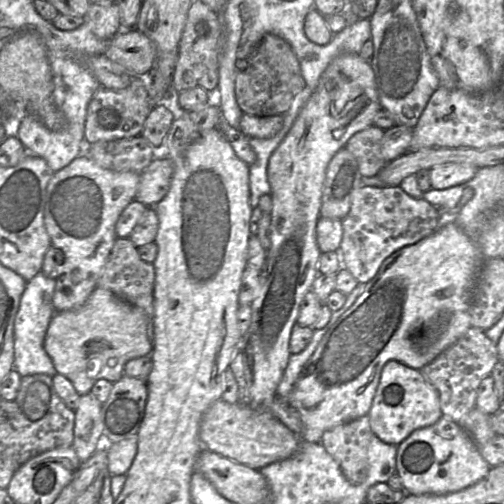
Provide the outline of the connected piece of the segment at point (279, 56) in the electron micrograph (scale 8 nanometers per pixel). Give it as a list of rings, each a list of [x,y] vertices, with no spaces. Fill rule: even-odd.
[[[266,34],[245,59],[236,61],[235,96],[241,110],[254,116],[283,115],[305,87],[300,63],[291,45],[274,34]]]

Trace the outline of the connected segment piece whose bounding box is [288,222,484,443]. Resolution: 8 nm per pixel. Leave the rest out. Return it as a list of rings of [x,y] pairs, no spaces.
[[[454,222],[448,223],[432,235],[415,244],[406,246],[386,258],[377,274],[369,282],[364,284],[364,292],[356,299],[354,304],[338,318],[323,336],[316,350],[304,365],[294,389],[288,398],[290,405],[297,409],[301,416],[303,423],[301,440],[320,443],[325,431],[367,415],[380,381],[382,369],[388,361],[396,360],[410,368],[419,370],[432,362],[443,351],[460,339],[469,328],[471,328],[471,292],[483,264],[483,260],[484,258],[477,245]]]

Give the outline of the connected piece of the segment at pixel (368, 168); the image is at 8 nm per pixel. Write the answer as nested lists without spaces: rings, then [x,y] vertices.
[[[372,125],[352,136],[344,146],[357,160],[363,177],[375,177],[387,164],[381,151],[384,131]]]

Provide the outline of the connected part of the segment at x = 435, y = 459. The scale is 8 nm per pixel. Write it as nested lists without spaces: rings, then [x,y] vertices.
[[[444,415],[435,424],[413,431],[397,446],[396,473],[401,478],[403,490],[411,495],[461,491],[486,477],[490,468],[469,434]]]

